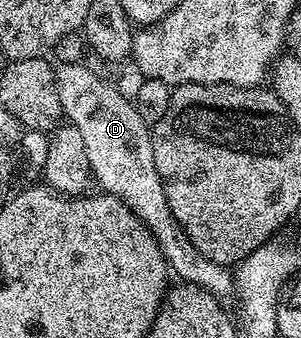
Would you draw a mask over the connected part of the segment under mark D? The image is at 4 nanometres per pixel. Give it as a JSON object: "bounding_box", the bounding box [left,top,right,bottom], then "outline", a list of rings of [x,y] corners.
{"bounding_box":[54,62,236,301],"outline":[[[83,62],[58,63],[54,68],[54,72],[56,73],[56,87],[59,90],[62,114],[69,124],[78,129],[83,138],[93,180],[95,182],[96,180],[98,181],[101,186],[99,188],[105,194],[114,195],[121,200],[153,232],[158,247],[166,261],[167,268],[173,274],[175,272],[179,280],[194,283],[212,293],[219,301],[226,301],[226,298],[231,294],[233,296],[236,291],[233,272],[225,264],[216,263],[204,257],[192,245],[192,241],[184,233],[183,227],[176,221],[176,217],[167,203],[167,198],[164,196],[163,183],[159,179],[159,174],[156,173],[155,158],[152,157],[149,124],[143,121],[139,111],[136,110],[133,102],[127,96],[125,98],[114,86],[104,81],[86,66],[87,64]]]}

